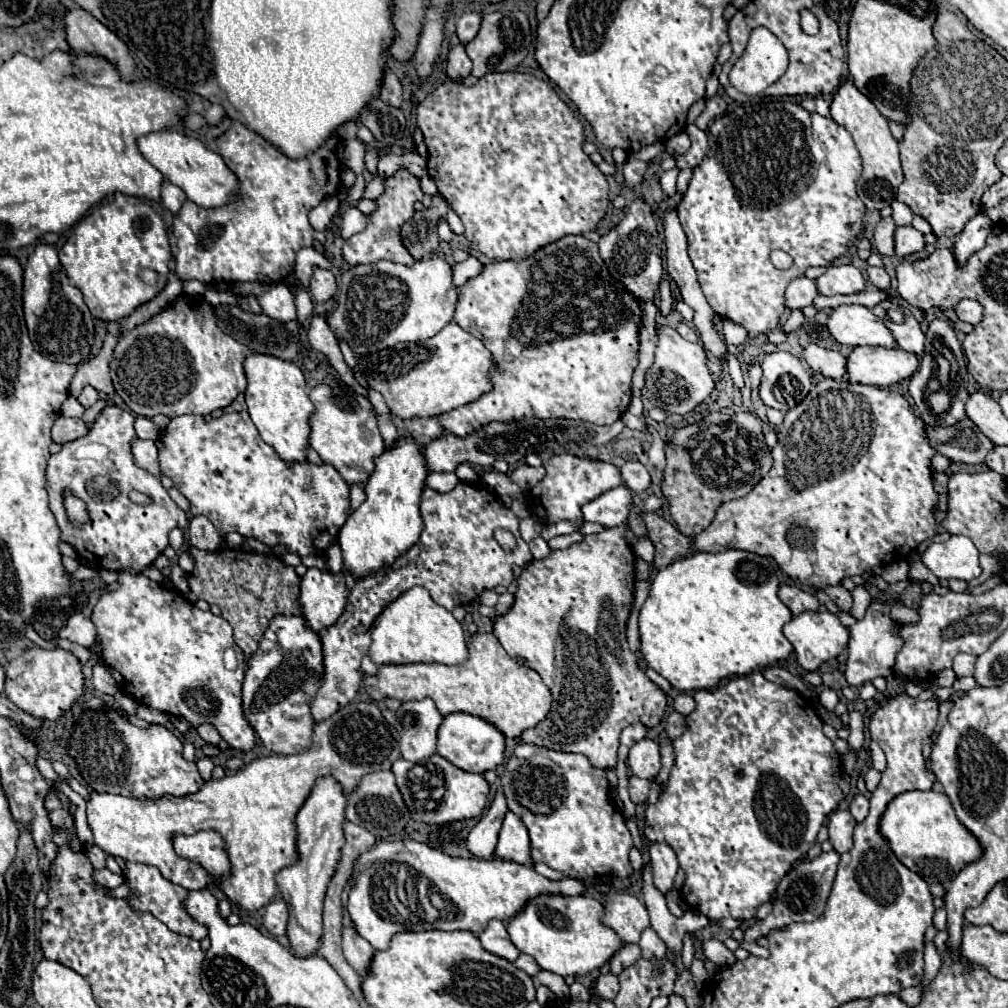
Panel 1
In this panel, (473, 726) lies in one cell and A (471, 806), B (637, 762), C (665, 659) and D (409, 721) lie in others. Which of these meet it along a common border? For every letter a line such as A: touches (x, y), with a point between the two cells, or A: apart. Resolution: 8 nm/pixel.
A: touches (457, 766)
B: apart
C: apart
D: touches (436, 734)

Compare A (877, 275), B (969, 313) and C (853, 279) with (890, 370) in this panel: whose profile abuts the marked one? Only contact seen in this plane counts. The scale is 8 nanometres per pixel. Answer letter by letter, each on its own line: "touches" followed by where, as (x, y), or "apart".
A: apart
B: apart
C: apart

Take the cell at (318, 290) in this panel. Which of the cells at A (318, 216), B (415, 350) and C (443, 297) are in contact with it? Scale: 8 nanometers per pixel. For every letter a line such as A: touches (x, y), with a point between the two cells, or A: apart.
A: apart
B: apart
C: touches (337, 288)

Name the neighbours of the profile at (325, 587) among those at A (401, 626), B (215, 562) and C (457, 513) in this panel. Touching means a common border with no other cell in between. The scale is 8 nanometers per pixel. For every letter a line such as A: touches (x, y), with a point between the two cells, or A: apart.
A: apart
B: touches (298, 596)
C: touches (341, 612)

